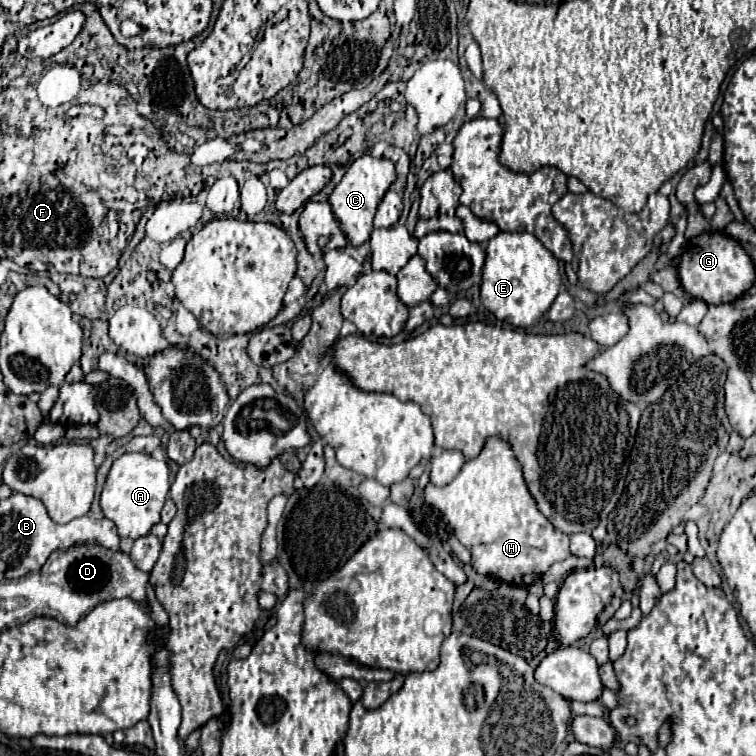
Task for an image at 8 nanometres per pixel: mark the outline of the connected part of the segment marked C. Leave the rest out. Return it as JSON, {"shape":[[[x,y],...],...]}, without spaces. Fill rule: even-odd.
{"shape":[[[362,155],[360,159],[356,159],[350,165],[350,169],[342,177],[342,181],[332,191],[332,195],[330,195],[332,211],[334,211],[336,219],[340,221],[344,235],[348,237],[348,241],[354,247],[358,247],[370,239],[372,219],[376,213],[376,207],[382,201],[384,193],[394,183],[394,179],[396,179],[396,171],[394,171],[394,163],[390,159],[374,159],[372,155]]]}

